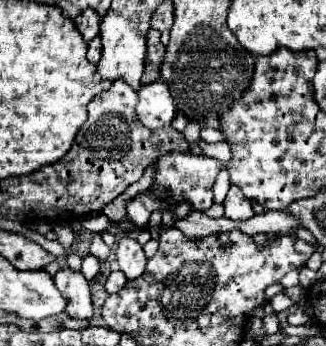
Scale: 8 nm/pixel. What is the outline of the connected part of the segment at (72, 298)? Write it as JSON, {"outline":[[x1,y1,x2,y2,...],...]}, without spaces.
{"outline":[[65,265,57,271,53,279,55,287,69,299,65,313,79,321,89,321,93,317,93,299,89,283,81,275,81,271,75,271,69,265]]}

